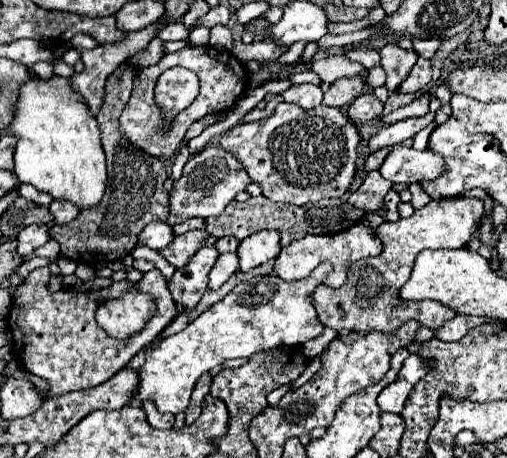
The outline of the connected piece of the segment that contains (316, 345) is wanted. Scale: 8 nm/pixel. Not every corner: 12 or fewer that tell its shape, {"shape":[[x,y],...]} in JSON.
{"shape":[[325,327],[321,335],[303,343],[303,355],[309,359],[321,355],[335,331]]}

